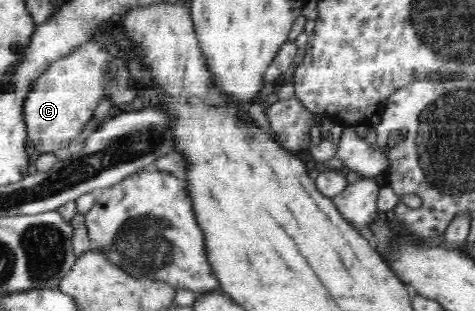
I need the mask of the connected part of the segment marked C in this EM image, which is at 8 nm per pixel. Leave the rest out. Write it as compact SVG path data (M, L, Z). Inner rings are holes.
M89 40L66 57L54 61L48 70L35 82L24 101L24 122L27 136L36 151L52 153L67 148L75 138L86 134L86 126L93 120L100 100L108 99L114 105L132 103L136 99L136 89L128 89L129 73L121 70L116 81L106 81L108 71L103 65L112 61L110 53L98 41Z

